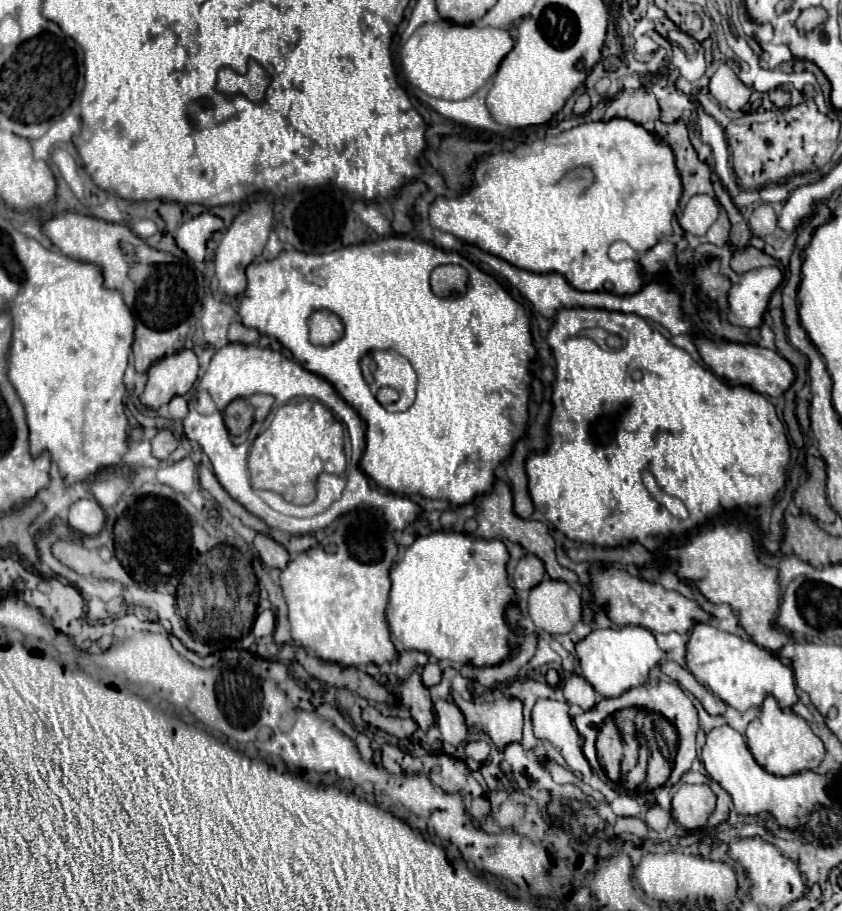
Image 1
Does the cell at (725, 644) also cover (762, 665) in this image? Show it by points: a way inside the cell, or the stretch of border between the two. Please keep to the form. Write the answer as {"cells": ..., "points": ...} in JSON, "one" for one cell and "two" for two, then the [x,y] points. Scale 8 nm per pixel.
{"cells":"one","points":[[729,658]]}

